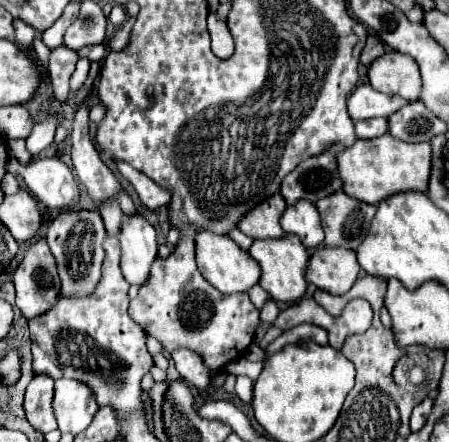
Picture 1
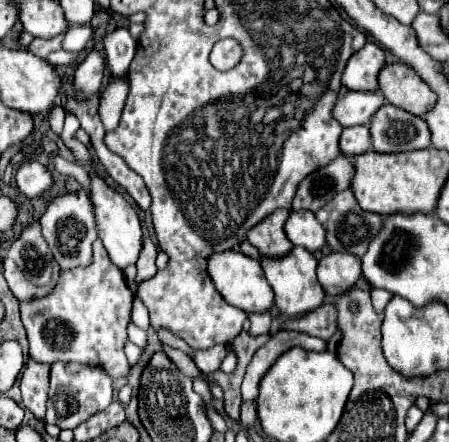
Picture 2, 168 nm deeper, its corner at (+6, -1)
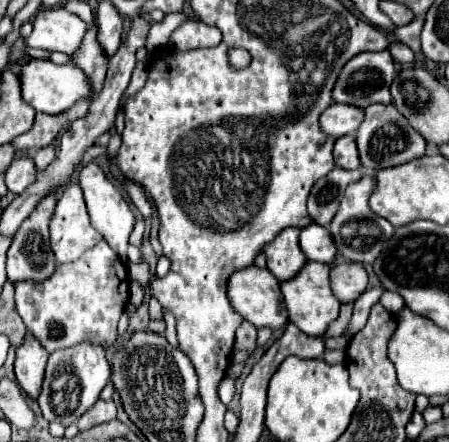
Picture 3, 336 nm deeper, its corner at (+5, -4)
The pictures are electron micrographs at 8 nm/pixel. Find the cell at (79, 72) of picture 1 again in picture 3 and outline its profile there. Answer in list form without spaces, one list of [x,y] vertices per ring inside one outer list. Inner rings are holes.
[[[89,162],[87,166],[81,168],[79,184],[81,184],[83,194],[85,194],[85,202],[87,202],[91,226],[97,228],[97,232],[107,240],[107,244],[115,250],[115,254],[121,258],[121,262],[127,262],[127,248],[129,248],[129,242],[127,240],[129,240],[129,234],[133,232],[133,224],[135,224],[135,216],[133,216],[133,210],[131,210],[129,200],[103,174],[103,170],[95,162]]]

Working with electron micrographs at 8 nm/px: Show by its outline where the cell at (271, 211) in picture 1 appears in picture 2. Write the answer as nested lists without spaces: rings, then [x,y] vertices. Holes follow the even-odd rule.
[[[276,209],[248,233],[248,241],[260,251],[260,255],[280,259],[282,255],[290,253],[294,245],[284,233],[284,223],[288,215],[290,215],[288,209]]]

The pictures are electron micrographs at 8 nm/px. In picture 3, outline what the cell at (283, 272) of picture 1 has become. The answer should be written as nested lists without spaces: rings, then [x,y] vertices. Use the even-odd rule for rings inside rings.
[[[307,260],[305,266],[293,278],[279,282],[285,308],[289,312],[289,322],[293,322],[297,328],[301,328],[309,336],[323,336],[329,322],[333,322],[339,314],[341,302],[337,302],[337,298],[333,296],[329,288],[329,270],[331,270],[329,264]]]

